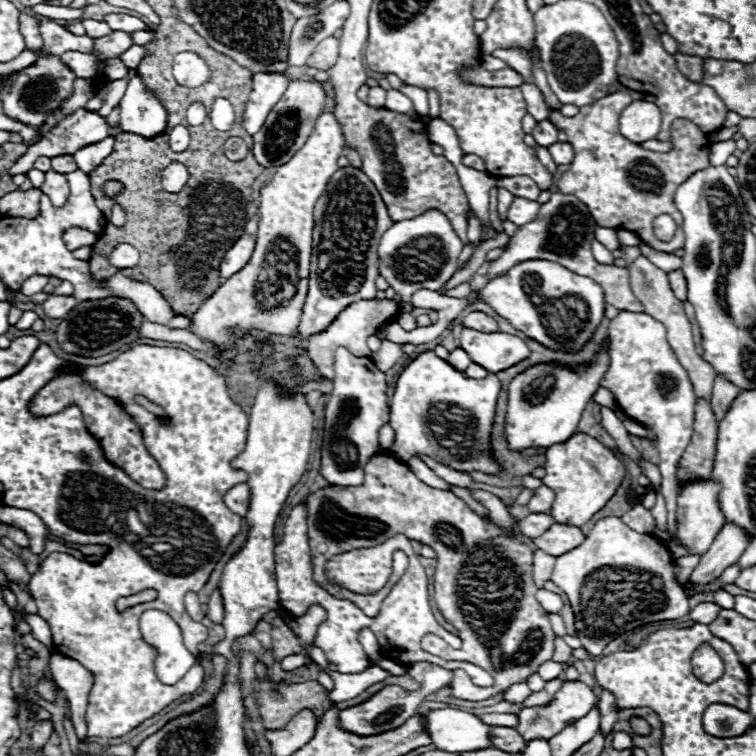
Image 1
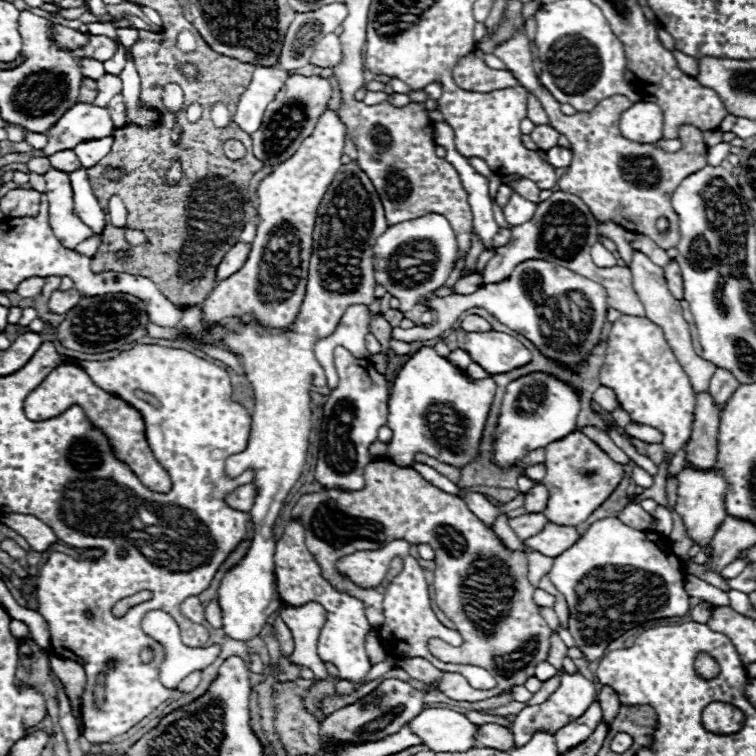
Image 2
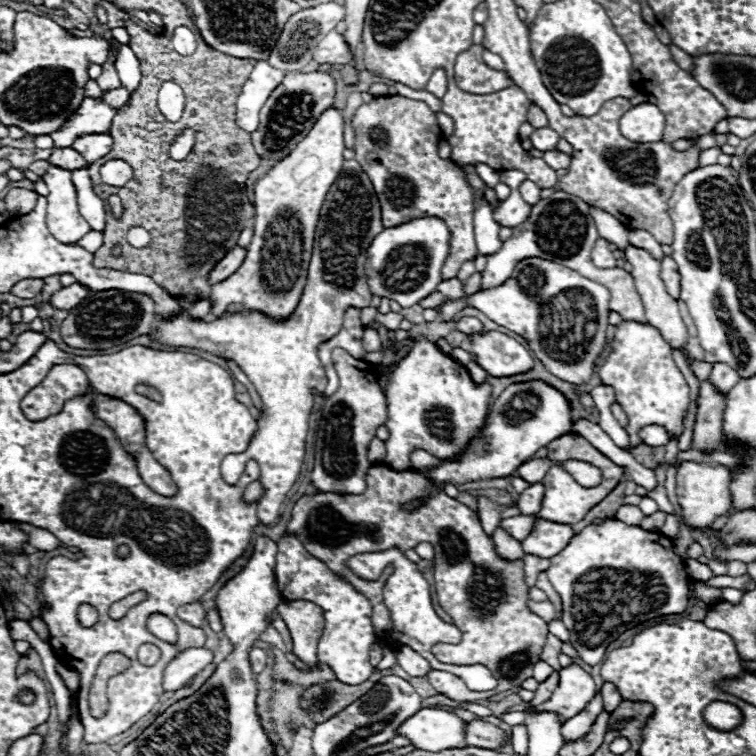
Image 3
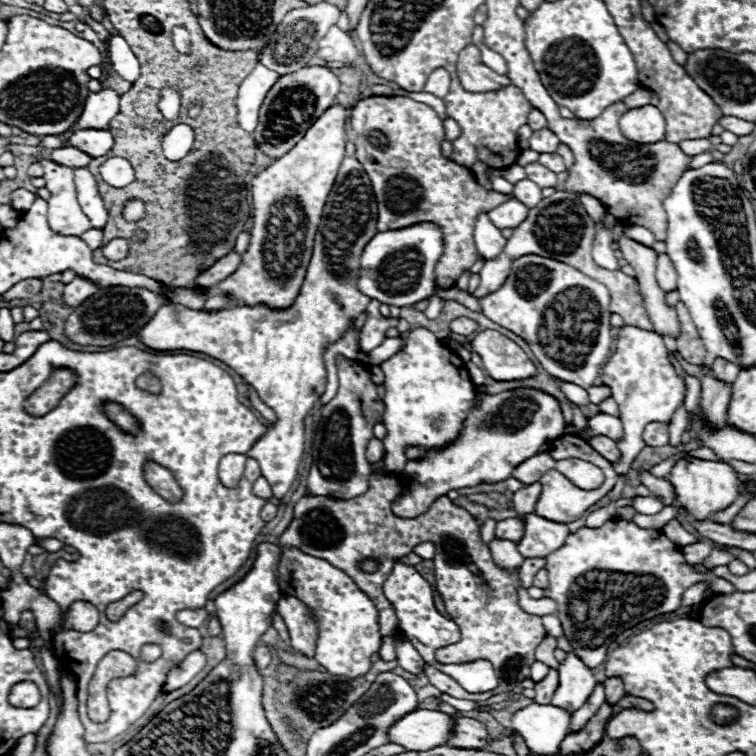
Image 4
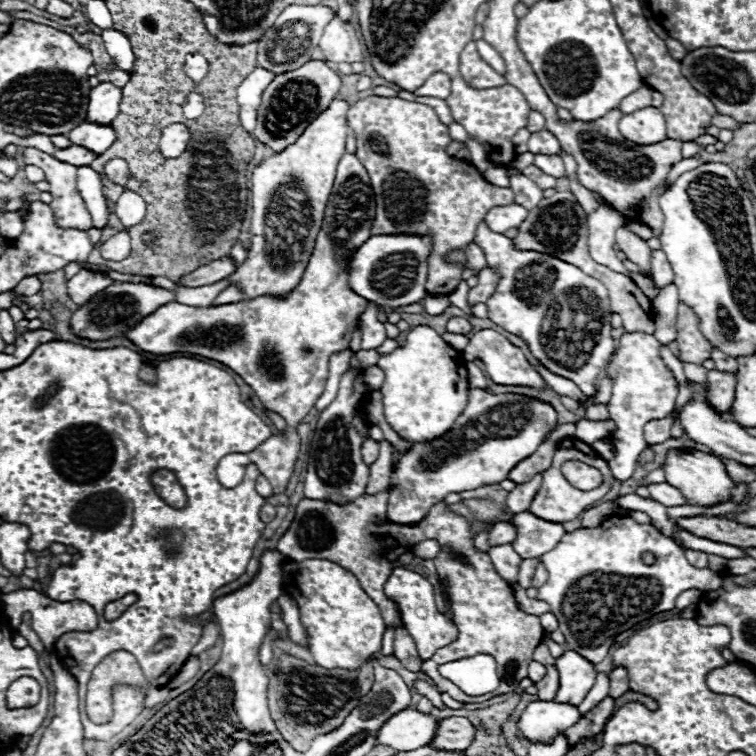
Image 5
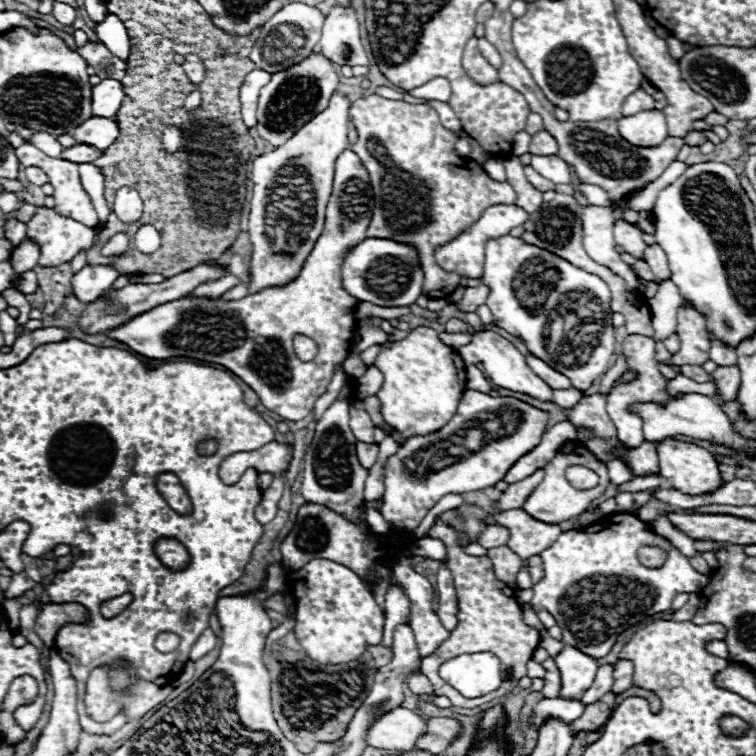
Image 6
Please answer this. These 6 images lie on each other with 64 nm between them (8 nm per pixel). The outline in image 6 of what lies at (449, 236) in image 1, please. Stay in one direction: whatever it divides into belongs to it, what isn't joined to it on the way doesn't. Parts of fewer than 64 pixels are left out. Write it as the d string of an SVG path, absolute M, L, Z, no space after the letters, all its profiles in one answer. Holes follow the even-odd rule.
M366 238L362 244L350 248L346 260L342 260L342 286L360 302L372 302L378 306L410 306L422 294L422 278L416 250L392 240Z

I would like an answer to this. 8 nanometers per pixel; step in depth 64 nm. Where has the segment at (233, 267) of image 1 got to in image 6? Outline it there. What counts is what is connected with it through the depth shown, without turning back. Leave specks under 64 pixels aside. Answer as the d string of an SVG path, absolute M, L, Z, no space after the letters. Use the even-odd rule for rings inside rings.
M200 264L196 266L194 270L190 272L182 272L174 278L168 278L164 280L162 284L130 284L122 290L114 290L114 292L104 292L104 296L100 296L98 300L90 302L86 312L82 314L80 318L80 328L86 330L86 332L106 332L158 304L164 304L164 302L172 302L172 300L178 300L186 294L190 294L198 284L202 282L208 282L208 280L216 280L216 278L222 278L226 272L222 268L216 268L216 266L208 266L208 264Z

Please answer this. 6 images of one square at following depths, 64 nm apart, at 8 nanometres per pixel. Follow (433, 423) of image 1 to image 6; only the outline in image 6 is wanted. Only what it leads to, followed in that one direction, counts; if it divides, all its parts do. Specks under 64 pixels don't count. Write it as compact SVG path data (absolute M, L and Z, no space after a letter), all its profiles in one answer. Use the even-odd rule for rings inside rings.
M426 326L414 328L404 340L398 342L386 342L382 344L382 350L374 362L374 366L384 374L384 384L378 390L380 400L380 414L384 422L392 428L396 428L404 438L410 438L414 434L428 434L440 430L444 424L450 422L450 418L456 414L458 400L462 398L462 392L466 388L466 370L460 362L460 356L450 346L442 344L438 340L438 332Z

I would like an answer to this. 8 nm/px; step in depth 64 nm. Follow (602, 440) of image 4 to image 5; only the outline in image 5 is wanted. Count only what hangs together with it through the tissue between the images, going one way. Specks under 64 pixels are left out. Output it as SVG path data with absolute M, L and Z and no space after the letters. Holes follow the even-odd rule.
M604 438L601 440L596 440L594 444L592 444L593 450L598 454L598 456L602 456L604 460L612 460L614 458L614 446L610 444L611 438Z

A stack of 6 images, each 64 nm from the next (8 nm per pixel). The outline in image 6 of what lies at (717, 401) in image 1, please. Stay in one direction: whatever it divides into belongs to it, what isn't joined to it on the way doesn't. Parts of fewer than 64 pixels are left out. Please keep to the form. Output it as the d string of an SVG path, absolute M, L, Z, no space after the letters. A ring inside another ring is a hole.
M708 336L712 346L710 346L710 360L716 362L718 366L734 366L736 364L736 348L730 348L728 344L722 344L714 336Z

